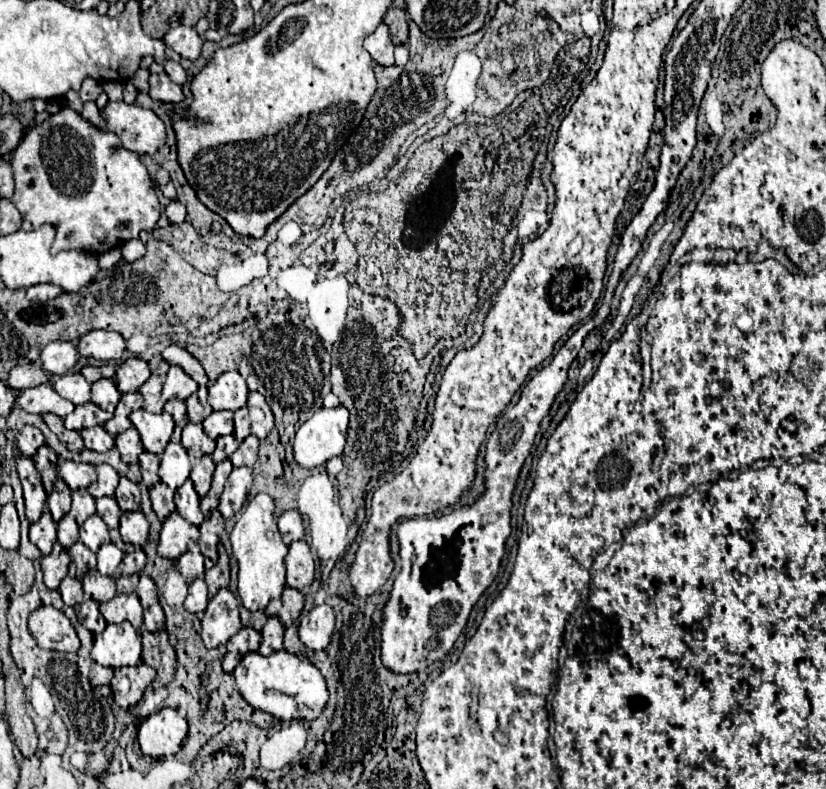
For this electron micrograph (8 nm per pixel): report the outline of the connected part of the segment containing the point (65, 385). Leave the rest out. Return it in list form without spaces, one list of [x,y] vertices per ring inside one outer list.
[[[80,372],[64,374],[52,380],[52,388],[72,404],[86,404],[90,402],[90,382]]]

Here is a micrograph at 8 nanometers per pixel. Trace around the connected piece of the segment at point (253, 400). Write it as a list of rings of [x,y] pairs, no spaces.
[[[260,392],[248,394],[248,404],[234,412],[234,438],[242,442],[250,434],[264,440],[274,428],[274,414]]]

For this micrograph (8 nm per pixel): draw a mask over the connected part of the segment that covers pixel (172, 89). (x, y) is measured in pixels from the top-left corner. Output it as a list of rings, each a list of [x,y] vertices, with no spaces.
[[[150,74],[150,98],[168,102],[168,104],[180,104],[184,100],[182,88],[174,84],[166,74]]]

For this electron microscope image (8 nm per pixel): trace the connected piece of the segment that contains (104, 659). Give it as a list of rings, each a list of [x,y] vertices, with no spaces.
[[[108,624],[102,634],[94,636],[92,658],[100,666],[122,668],[136,666],[140,662],[140,634],[132,628],[132,624]]]

